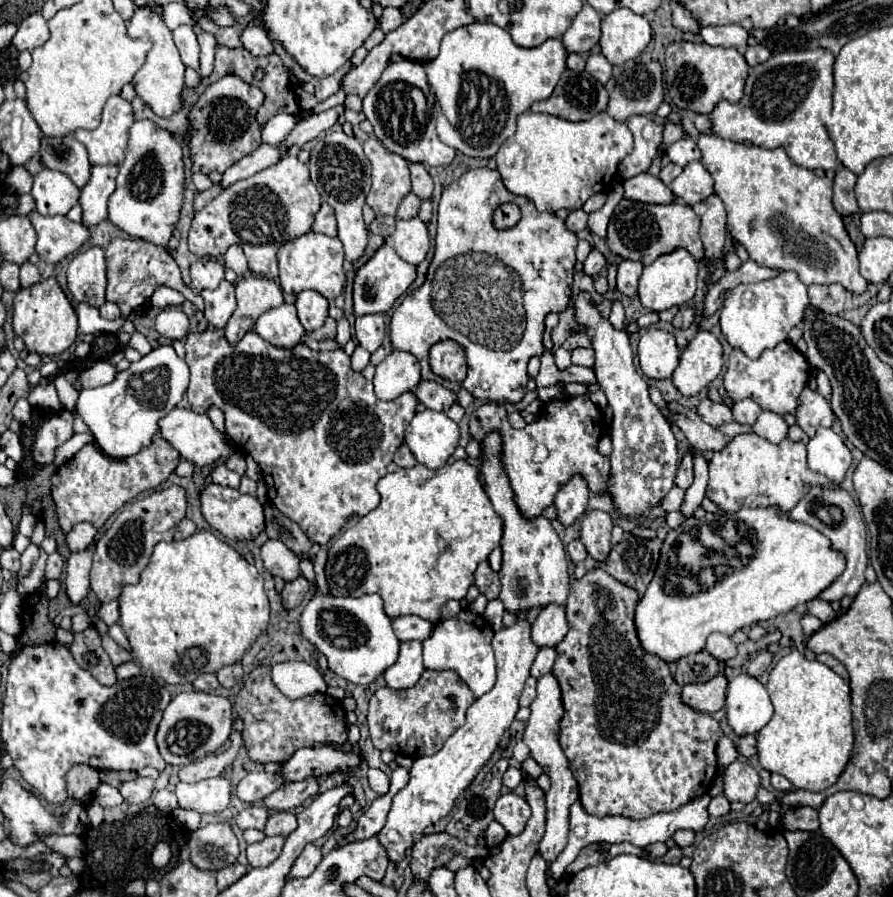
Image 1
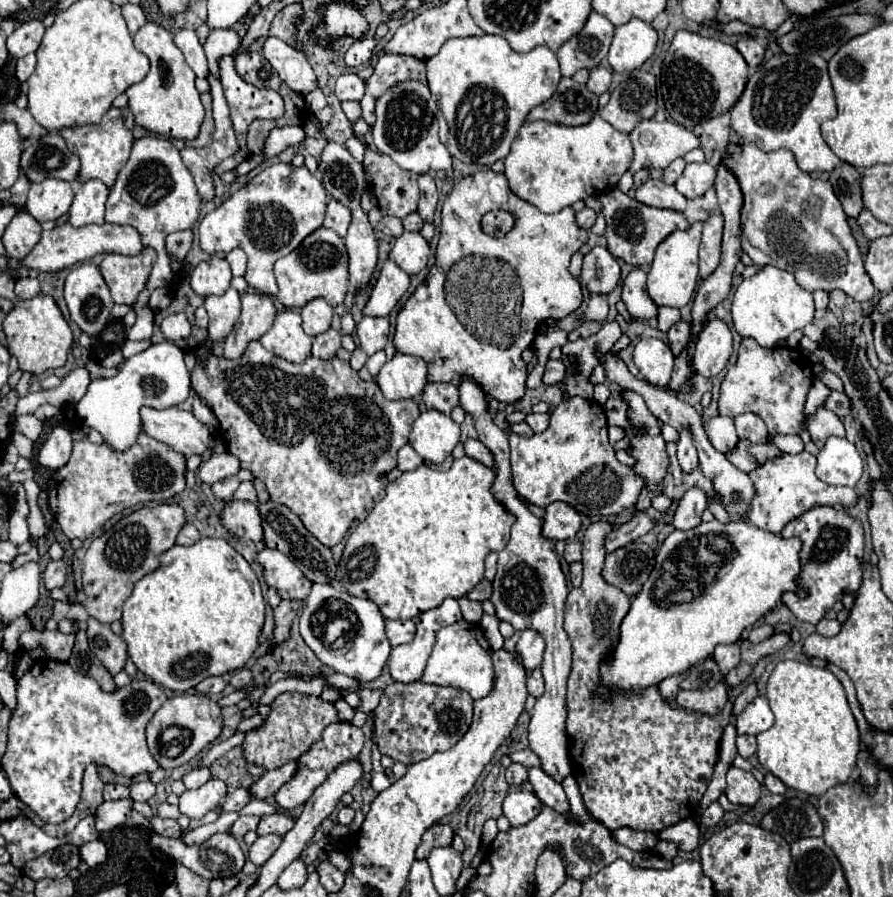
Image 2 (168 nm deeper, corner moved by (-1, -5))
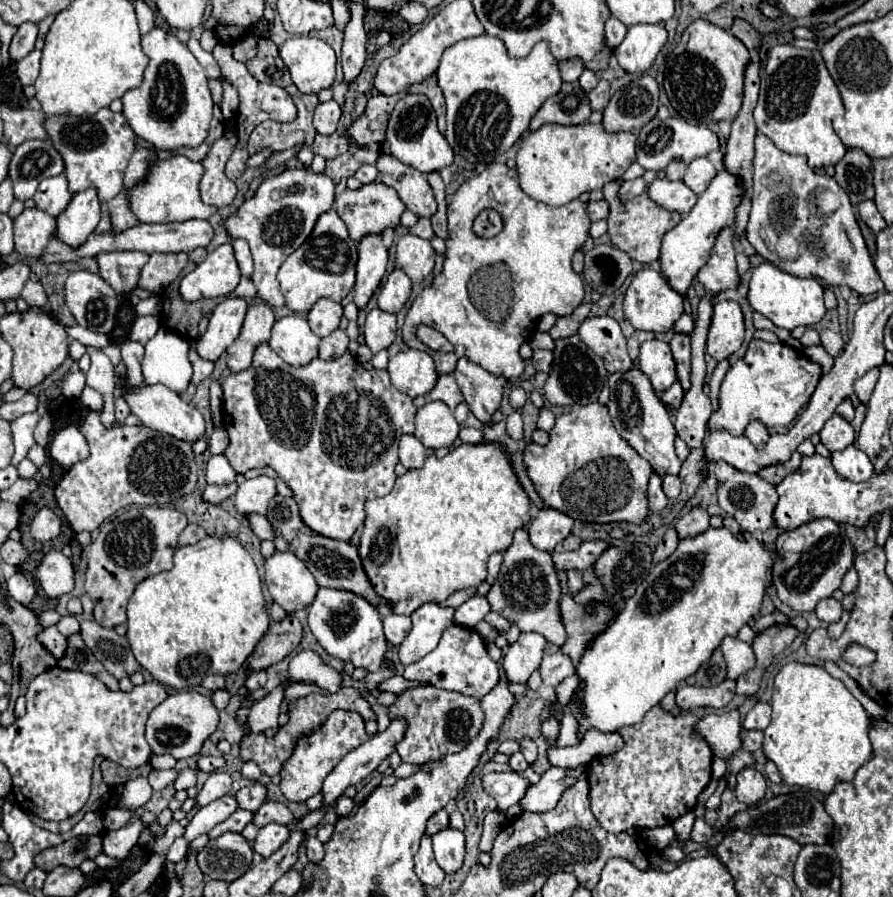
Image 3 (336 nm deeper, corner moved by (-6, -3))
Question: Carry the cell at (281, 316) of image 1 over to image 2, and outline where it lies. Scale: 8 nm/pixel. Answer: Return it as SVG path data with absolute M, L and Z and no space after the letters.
M291 309L277 313L273 327L259 341L289 363L303 363L311 355L311 337L301 327L301 315Z

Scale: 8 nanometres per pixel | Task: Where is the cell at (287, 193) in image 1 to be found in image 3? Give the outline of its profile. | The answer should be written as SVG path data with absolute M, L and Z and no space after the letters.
M292 167L280 175L264 179L254 197L244 201L238 211L224 219L224 227L232 239L246 239L254 257L252 281L258 289L258 297L272 307L284 305L284 295L280 293L280 283L276 273L282 261L296 251L310 231L314 229L318 217L332 209L334 203L334 183L324 173L314 173L310 167Z

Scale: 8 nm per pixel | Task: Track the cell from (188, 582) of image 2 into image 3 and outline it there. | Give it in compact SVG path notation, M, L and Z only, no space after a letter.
M206 537L196 545L178 547L174 567L140 581L128 601L128 641L136 661L156 681L174 689L200 685L204 675L228 675L238 671L252 655L268 629L266 601L260 575L250 553L232 537Z

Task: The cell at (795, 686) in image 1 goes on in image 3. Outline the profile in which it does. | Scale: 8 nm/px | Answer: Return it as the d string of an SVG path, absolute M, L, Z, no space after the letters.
M792 661L780 669L774 679L772 693L772 723L764 731L764 755L774 761L782 779L788 785L808 787L822 793L832 793L838 781L852 781L856 771L872 757L868 739L870 715L864 711L860 701L844 687L842 681L834 679L824 667Z

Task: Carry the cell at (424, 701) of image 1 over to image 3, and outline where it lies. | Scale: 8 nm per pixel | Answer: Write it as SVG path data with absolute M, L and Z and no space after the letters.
M434 685L410 687L398 695L396 703L388 707L390 719L404 719L406 733L402 741L396 743L396 753L404 763L422 765L432 759L440 759L448 753L462 751L480 731L484 713L476 697L468 697L456 691L446 691Z

